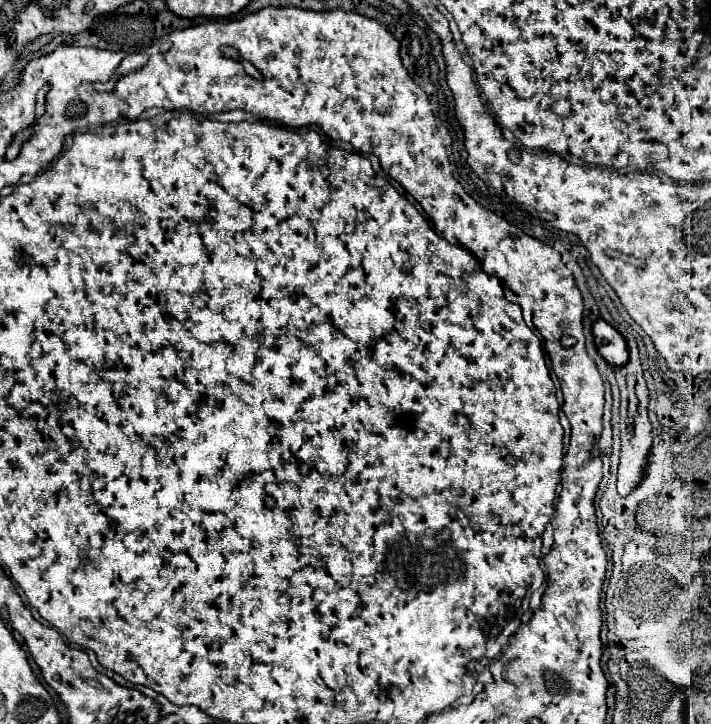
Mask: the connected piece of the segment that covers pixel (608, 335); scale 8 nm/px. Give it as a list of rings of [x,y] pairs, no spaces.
[[[599,318],[593,324],[593,336],[595,336],[595,346],[599,354],[611,364],[611,366],[623,366],[627,364],[629,350],[625,344],[625,338],[603,318]]]

